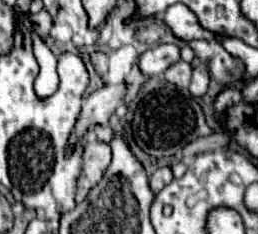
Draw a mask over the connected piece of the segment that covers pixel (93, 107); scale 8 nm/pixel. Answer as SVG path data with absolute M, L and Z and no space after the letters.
M118 83L118 85L104 85L100 89L96 89L94 93L90 93L82 105L82 113L78 119L78 127L74 129L70 143L74 145L88 129L92 129L96 123L104 125L108 123L110 115L116 111L116 107L122 103L126 95L126 83Z

